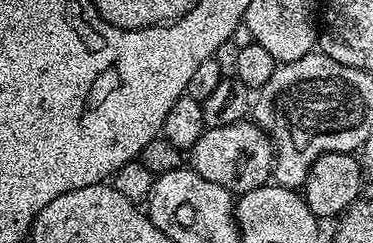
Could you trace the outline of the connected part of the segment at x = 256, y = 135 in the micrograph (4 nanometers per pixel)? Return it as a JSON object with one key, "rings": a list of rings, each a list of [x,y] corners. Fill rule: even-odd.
{"rings":[[[244,121],[207,128],[197,145],[191,147],[189,163],[197,173],[201,173],[201,177],[205,177],[205,181],[213,181],[213,185],[221,185],[232,193],[242,193],[262,187],[272,178],[275,149],[271,138],[259,128],[258,123]]]}

